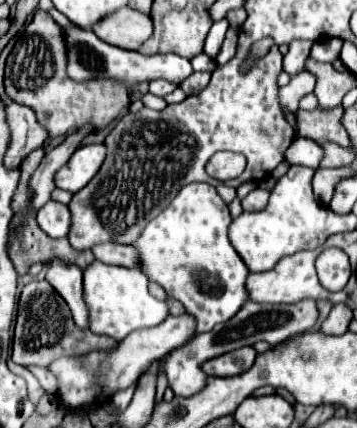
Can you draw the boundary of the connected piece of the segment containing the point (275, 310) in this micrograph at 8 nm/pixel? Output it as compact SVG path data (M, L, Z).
M303 299L299 303L287 303L287 305L273 305L273 303L257 305L253 301L247 301L237 311L237 315L233 315L229 321L215 325L209 333L195 335L195 339L189 345L169 353L169 357L165 361L165 373L169 379L169 387L175 391L175 395L189 397L205 385L207 375L201 373L203 361L219 357L221 353L227 353L227 351L235 351L245 345L253 345L257 341L267 341L269 345L279 345L293 335L309 331L317 323L317 317L319 317L319 311L317 311L317 303L313 299Z

